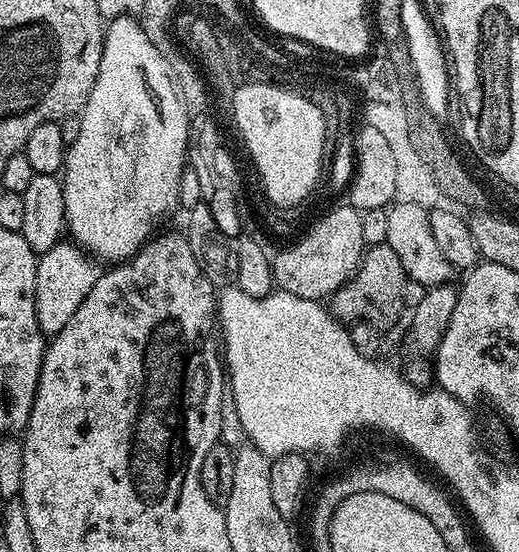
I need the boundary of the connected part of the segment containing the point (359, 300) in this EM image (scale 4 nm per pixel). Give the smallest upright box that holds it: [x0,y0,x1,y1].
[330,242,408,329]

